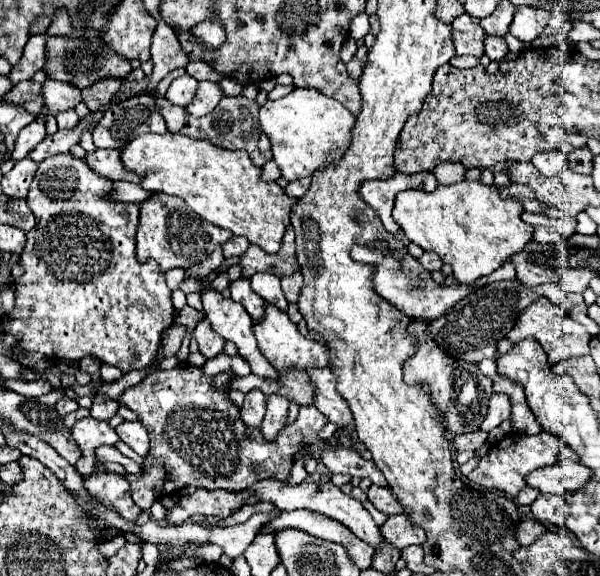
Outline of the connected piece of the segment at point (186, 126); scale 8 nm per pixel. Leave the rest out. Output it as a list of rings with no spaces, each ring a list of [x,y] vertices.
[[[153,92],[153,96],[157,100],[157,112],[165,118],[169,132],[183,134],[193,140],[207,140],[209,144],[227,148],[227,150],[245,150],[255,166],[263,166],[265,162],[269,162],[273,158],[271,142],[259,124],[259,104],[255,100],[247,100],[243,94],[223,96],[211,114],[207,114],[203,118],[191,118],[185,114],[185,108],[173,106],[159,92]]]

